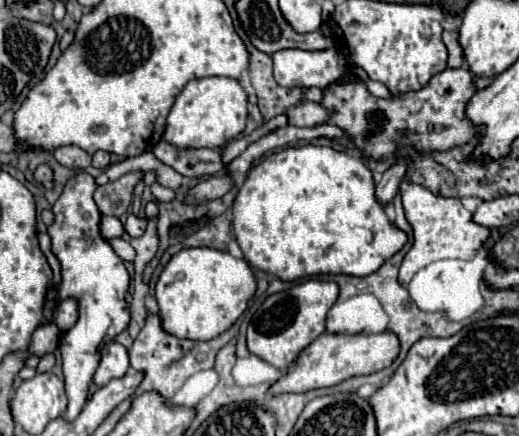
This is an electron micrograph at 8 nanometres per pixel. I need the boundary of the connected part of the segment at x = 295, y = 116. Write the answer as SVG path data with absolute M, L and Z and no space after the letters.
M300 101L298 105L290 107L286 111L290 125L298 125L298 127L316 127L322 125L328 117L328 109L324 109L318 103L310 103L310 101Z

